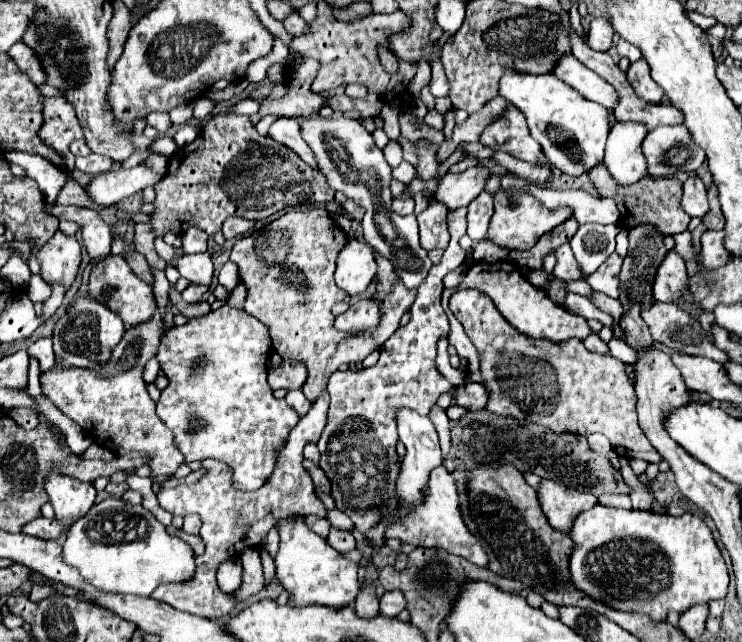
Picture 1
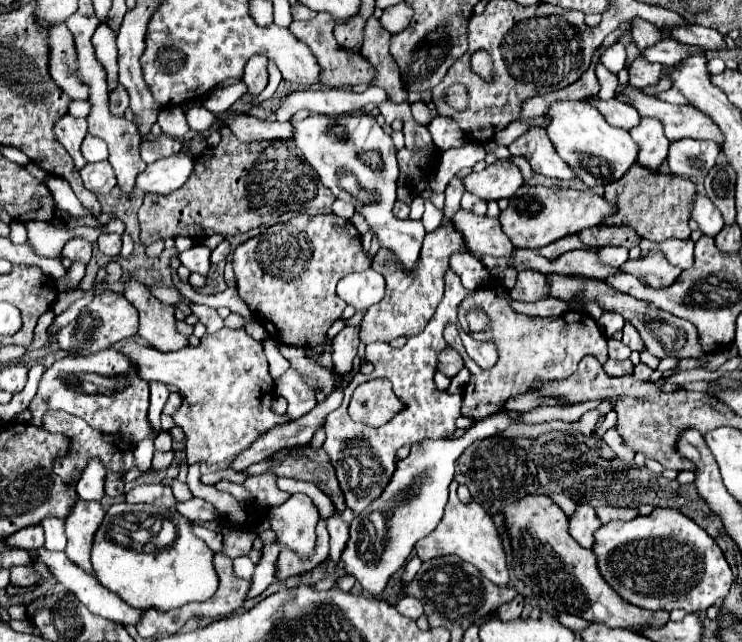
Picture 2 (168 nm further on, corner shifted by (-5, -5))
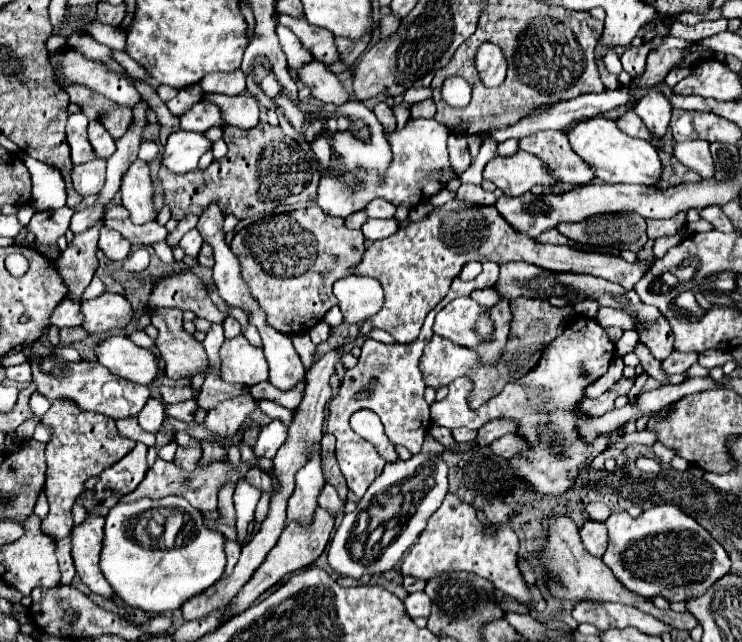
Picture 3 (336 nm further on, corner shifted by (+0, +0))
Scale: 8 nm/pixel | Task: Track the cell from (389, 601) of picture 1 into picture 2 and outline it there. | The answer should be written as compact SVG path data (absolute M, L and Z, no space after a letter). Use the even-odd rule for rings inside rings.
M404 597L404 599L400 599L400 601L396 603L396 609L398 609L400 615L410 617L410 619L418 619L418 617L424 613L420 601L414 599L414 597Z

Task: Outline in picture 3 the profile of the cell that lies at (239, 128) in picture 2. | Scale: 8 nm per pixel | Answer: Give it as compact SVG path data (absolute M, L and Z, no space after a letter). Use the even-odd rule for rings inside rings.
M199 100L181 116L181 128L193 132L207 132L211 126L223 126L223 124L225 122L221 118L221 110L207 100Z

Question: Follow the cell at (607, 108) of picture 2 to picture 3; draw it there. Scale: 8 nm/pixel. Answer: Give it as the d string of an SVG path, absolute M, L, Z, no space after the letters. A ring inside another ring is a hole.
M633 110L627 112L627 114L623 114L619 120L615 120L615 124L617 124L625 134L635 136L635 138L643 138L643 140L649 140L649 142L653 142L659 150L663 148L663 140L657 138L657 136L653 136L653 134L645 128L643 120L641 120Z

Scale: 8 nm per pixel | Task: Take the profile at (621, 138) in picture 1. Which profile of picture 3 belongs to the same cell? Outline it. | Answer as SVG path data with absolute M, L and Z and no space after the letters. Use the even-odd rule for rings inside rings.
M651 90L647 92L635 106L635 114L645 122L645 126L661 138L669 126L671 120L671 110L673 106L669 104L669 98L661 90Z

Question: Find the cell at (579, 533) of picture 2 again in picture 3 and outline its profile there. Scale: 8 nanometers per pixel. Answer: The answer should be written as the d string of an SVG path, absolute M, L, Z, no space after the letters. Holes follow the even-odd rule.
M585 522L585 526L581 528L579 536L581 536L585 548L587 548L593 556L601 558L601 556L605 554L605 548L607 548L607 544L609 544L605 524L601 524L601 522Z

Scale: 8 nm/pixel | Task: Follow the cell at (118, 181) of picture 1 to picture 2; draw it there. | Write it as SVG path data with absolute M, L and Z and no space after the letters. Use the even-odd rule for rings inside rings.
M172 155L158 159L136 177L136 189L142 189L144 193L172 193L186 183L192 167L192 155Z

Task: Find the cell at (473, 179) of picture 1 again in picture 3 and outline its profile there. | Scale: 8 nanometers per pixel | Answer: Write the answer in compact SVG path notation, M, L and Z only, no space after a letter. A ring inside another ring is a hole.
M519 150L509 158L493 158L483 170L483 178L489 178L507 196L521 196L535 186L551 188L559 180L549 174L549 166L537 156Z

